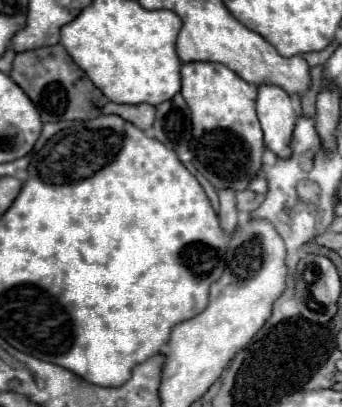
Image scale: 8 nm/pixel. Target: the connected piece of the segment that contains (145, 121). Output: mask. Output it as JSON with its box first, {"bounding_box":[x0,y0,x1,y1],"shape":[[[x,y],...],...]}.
{"bounding_box":[103,103,155,129],"shape":[[[107,103],[103,107],[103,113],[109,115],[119,115],[123,119],[127,119],[129,123],[133,123],[139,129],[149,129],[153,125],[155,119],[155,107],[141,103],[141,105],[119,105],[119,103]]]}

